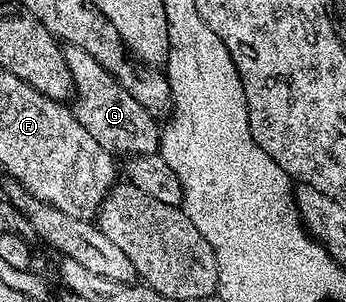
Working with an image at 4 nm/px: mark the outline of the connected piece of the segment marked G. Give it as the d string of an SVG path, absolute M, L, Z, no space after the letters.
M68 46L64 50L64 58L68 61L68 67L72 73L74 103L76 102L74 113L78 124L82 124L82 128L86 128L86 132L90 132L90 136L94 136L94 140L98 140L98 144L102 144L102 148L106 148L113 156L157 153L160 148L161 131L157 119L152 118L150 112L146 112L146 108L142 108L142 104L138 104L138 100L134 100L134 96L130 96L130 92L126 92L126 88L118 84L116 77L108 74L106 68L102 68L102 64L98 64L98 60L94 60L94 56L86 52L86 48Z

